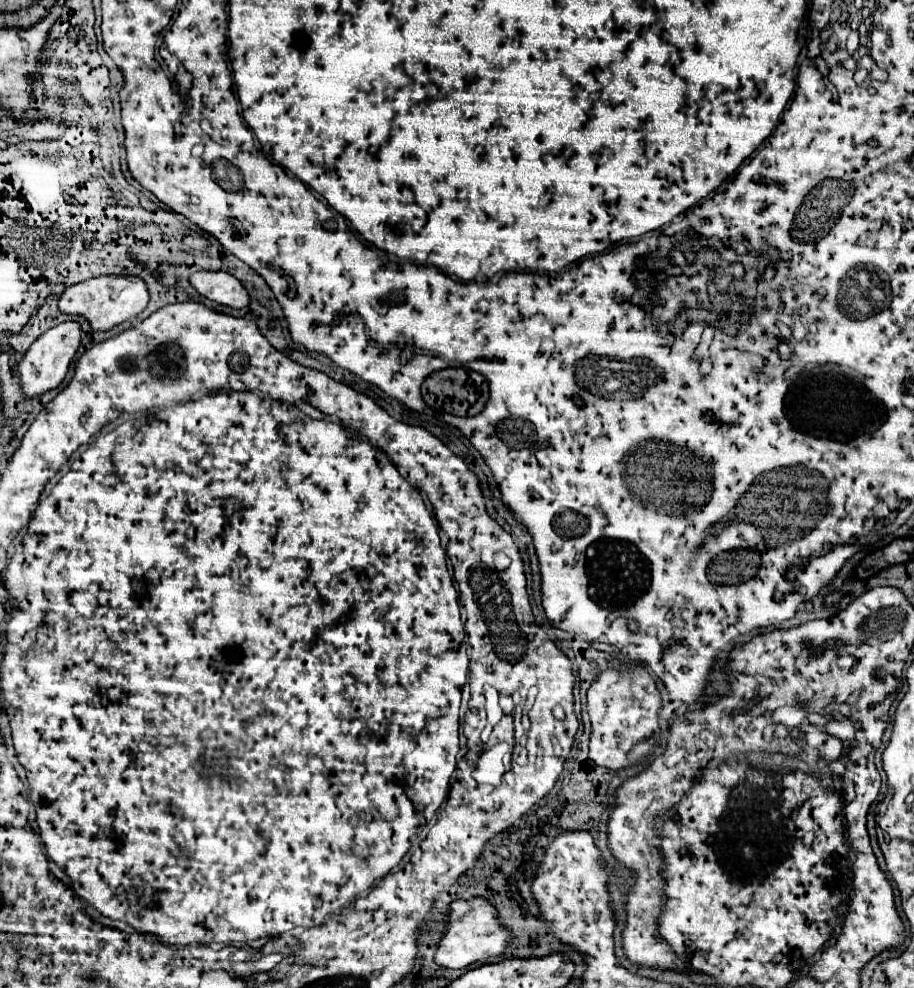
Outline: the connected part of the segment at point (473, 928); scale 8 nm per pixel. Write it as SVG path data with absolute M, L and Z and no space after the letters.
M472 897L472 899L458 899L450 905L450 927L444 939L438 943L436 963L450 969L464 969L478 961L502 957L504 951L512 943L512 931L504 927L498 919L498 909L486 897Z

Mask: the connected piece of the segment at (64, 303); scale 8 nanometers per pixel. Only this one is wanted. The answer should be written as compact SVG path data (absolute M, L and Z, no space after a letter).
M100 275L100 277L92 277L88 281L66 287L58 301L58 307L60 311L68 315L86 317L94 331L108 331L122 321L134 319L138 313L146 309L148 301L150 301L150 291L142 277L138 275L126 275L126 277L124 275Z

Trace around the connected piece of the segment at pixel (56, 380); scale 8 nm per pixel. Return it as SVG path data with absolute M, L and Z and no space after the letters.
M64 321L64 323L48 329L46 333L42 333L42 337L38 337L30 345L28 353L18 363L18 371L22 377L22 389L24 389L26 397L36 397L36 395L42 395L50 389L56 389L66 379L70 363L74 361L76 351L80 347L80 341L82 341L80 323L78 321Z

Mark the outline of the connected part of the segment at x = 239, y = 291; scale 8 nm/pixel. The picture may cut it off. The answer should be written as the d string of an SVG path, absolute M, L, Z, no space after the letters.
M198 271L190 277L190 283L196 287L198 293L216 303L236 309L244 309L250 305L250 295L246 287L226 271Z

